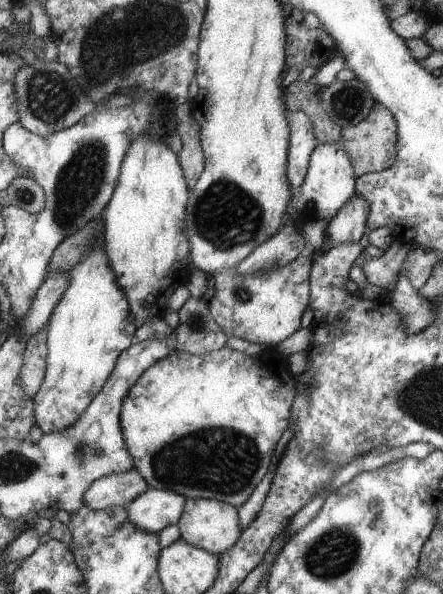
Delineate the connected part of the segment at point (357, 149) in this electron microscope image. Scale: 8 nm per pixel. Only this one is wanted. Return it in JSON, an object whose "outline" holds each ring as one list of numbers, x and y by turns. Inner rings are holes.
{"outline":[[377,102,361,123,343,129,341,144,345,146,347,153,350,153,357,179,367,173,383,171,394,165,395,145,398,141,397,130,398,125,391,110]]}

